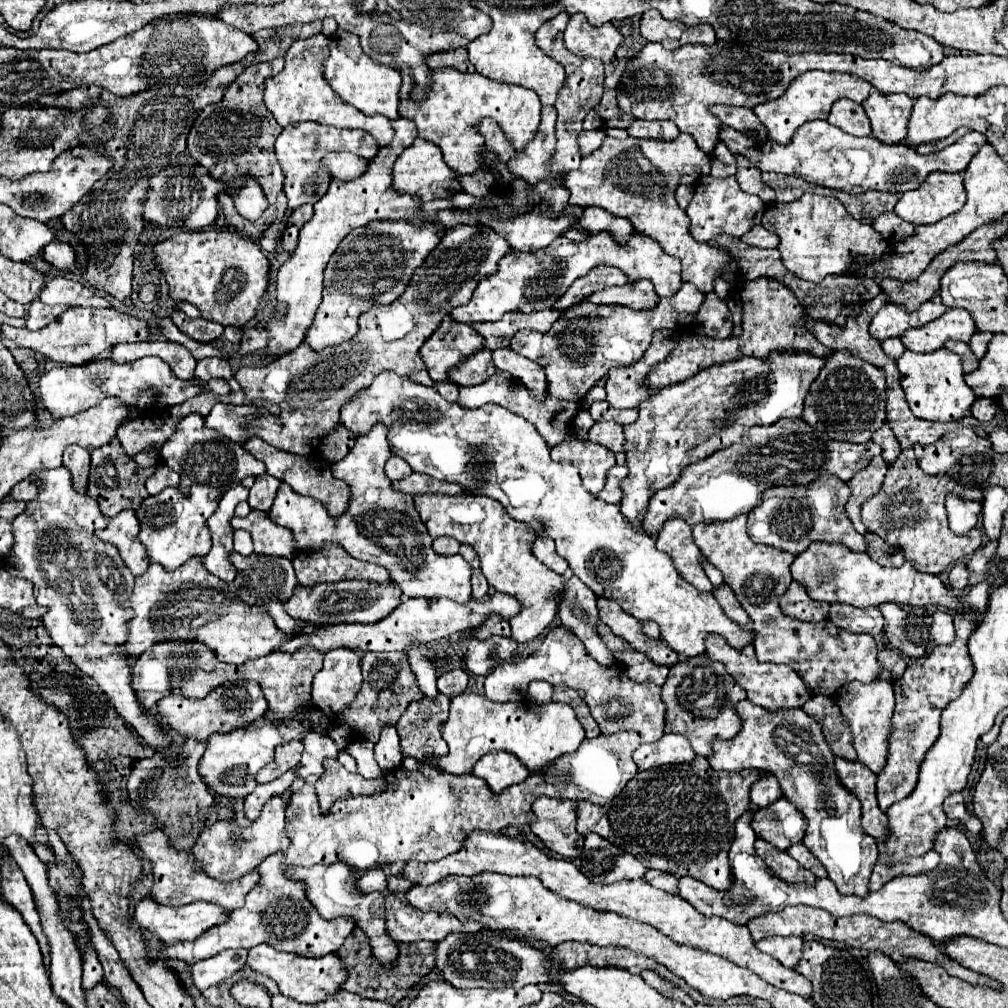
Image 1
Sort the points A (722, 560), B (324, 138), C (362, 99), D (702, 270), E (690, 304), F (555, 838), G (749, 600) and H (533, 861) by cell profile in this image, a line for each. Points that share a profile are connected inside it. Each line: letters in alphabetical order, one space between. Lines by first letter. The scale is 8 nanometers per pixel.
A G
B
C
D
E
F
H

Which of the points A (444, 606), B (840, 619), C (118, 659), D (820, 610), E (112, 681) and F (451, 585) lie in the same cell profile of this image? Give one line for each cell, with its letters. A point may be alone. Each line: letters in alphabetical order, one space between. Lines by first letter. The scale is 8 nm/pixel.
A
B
C E
D
F

